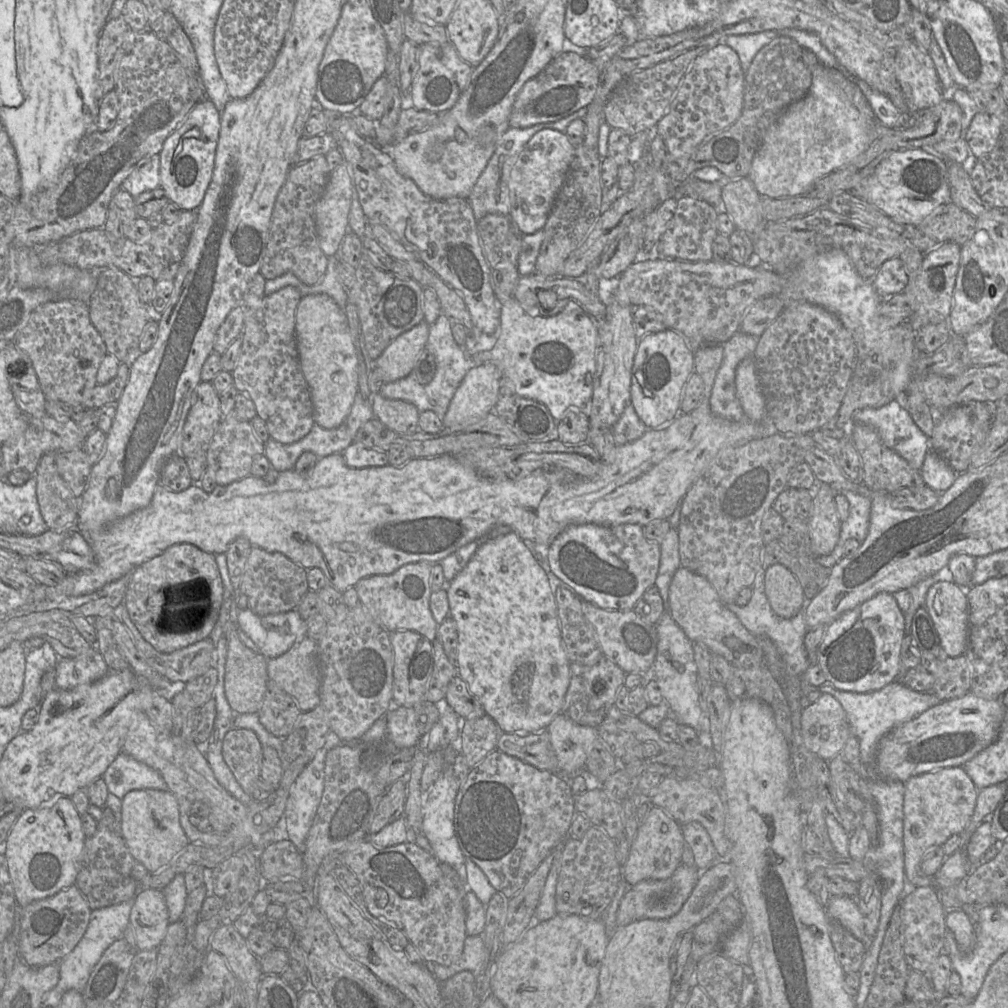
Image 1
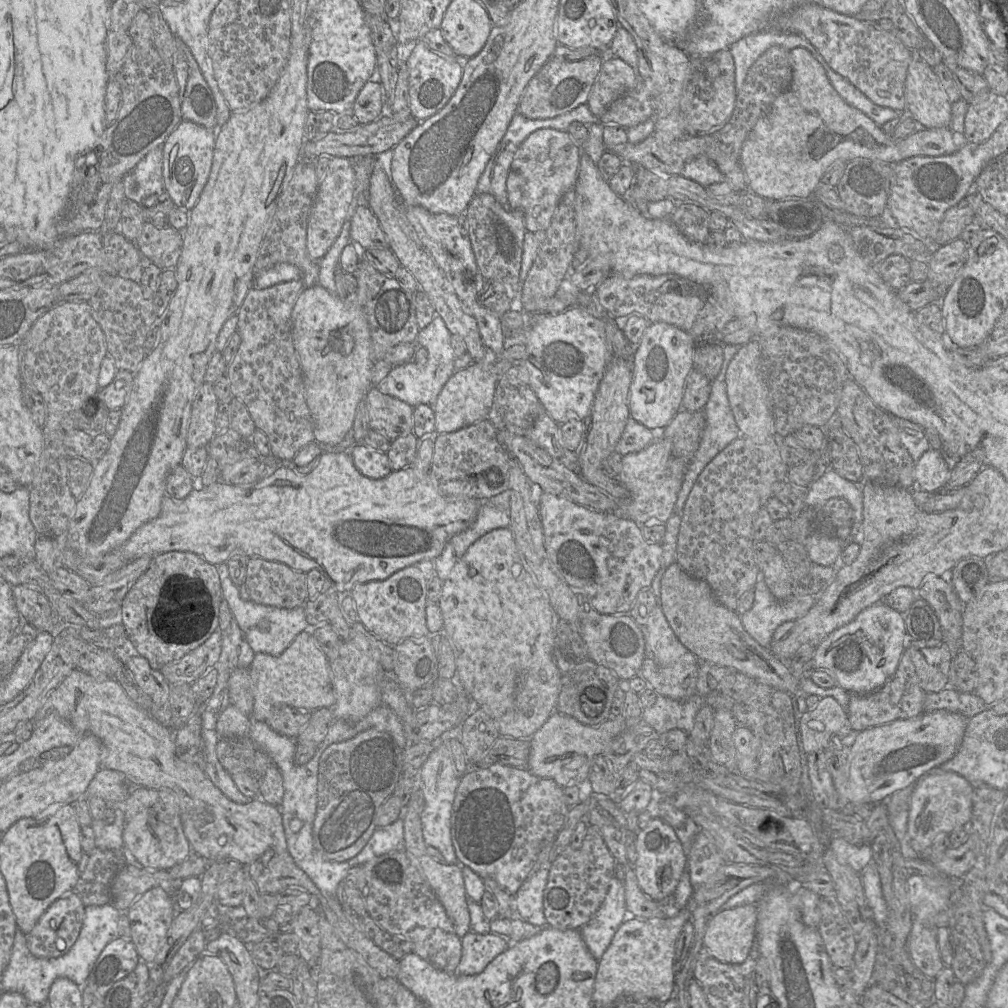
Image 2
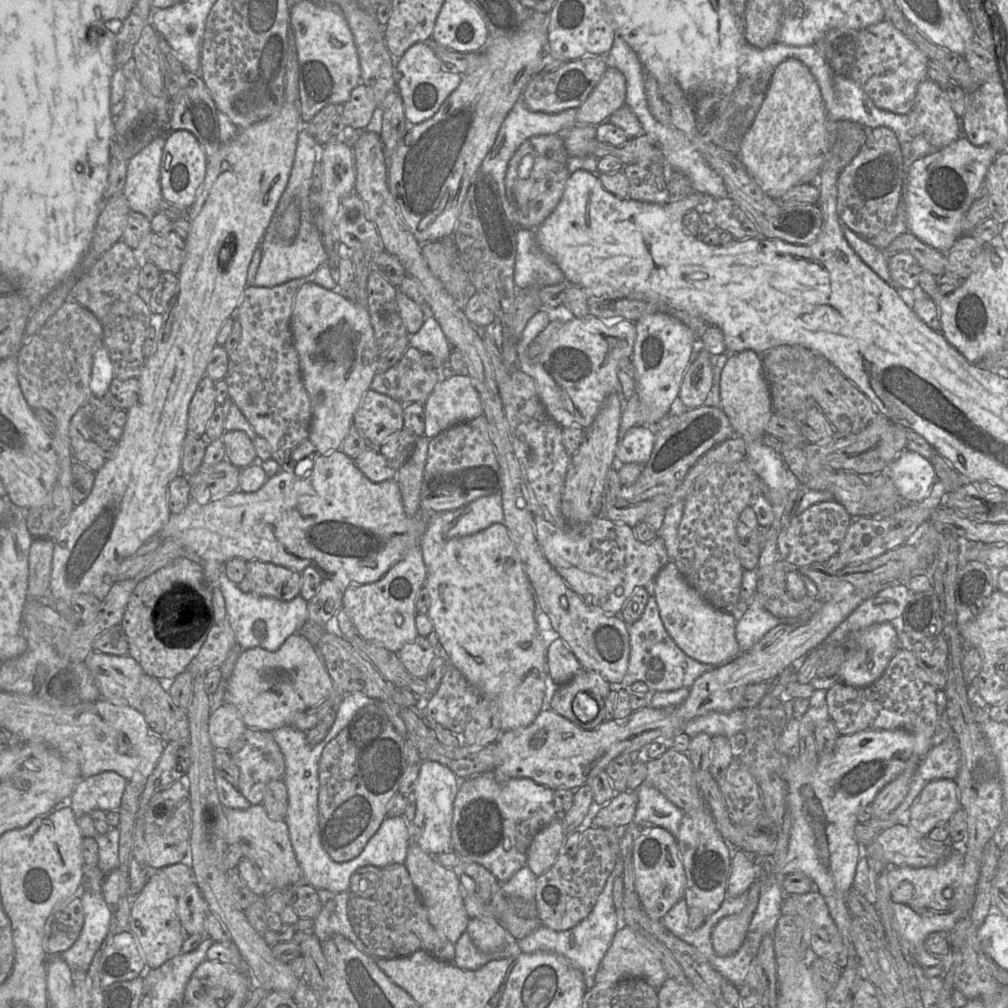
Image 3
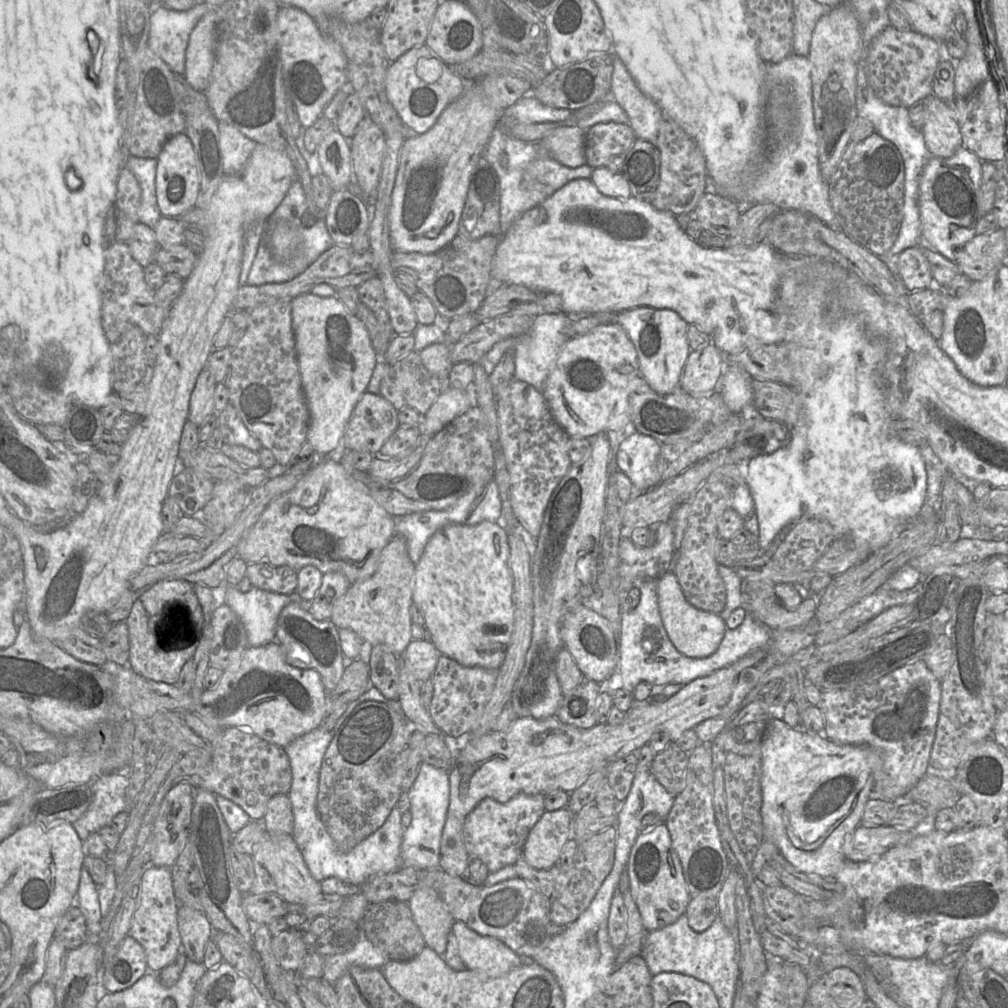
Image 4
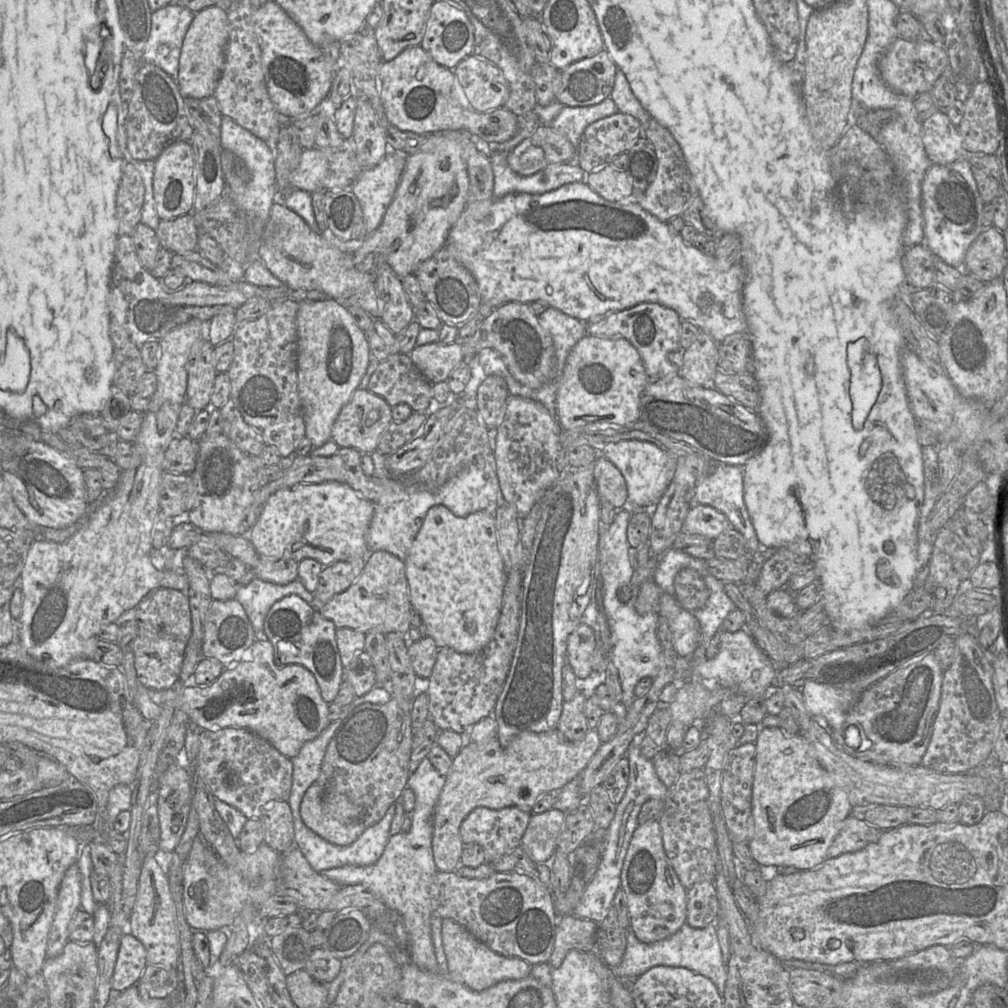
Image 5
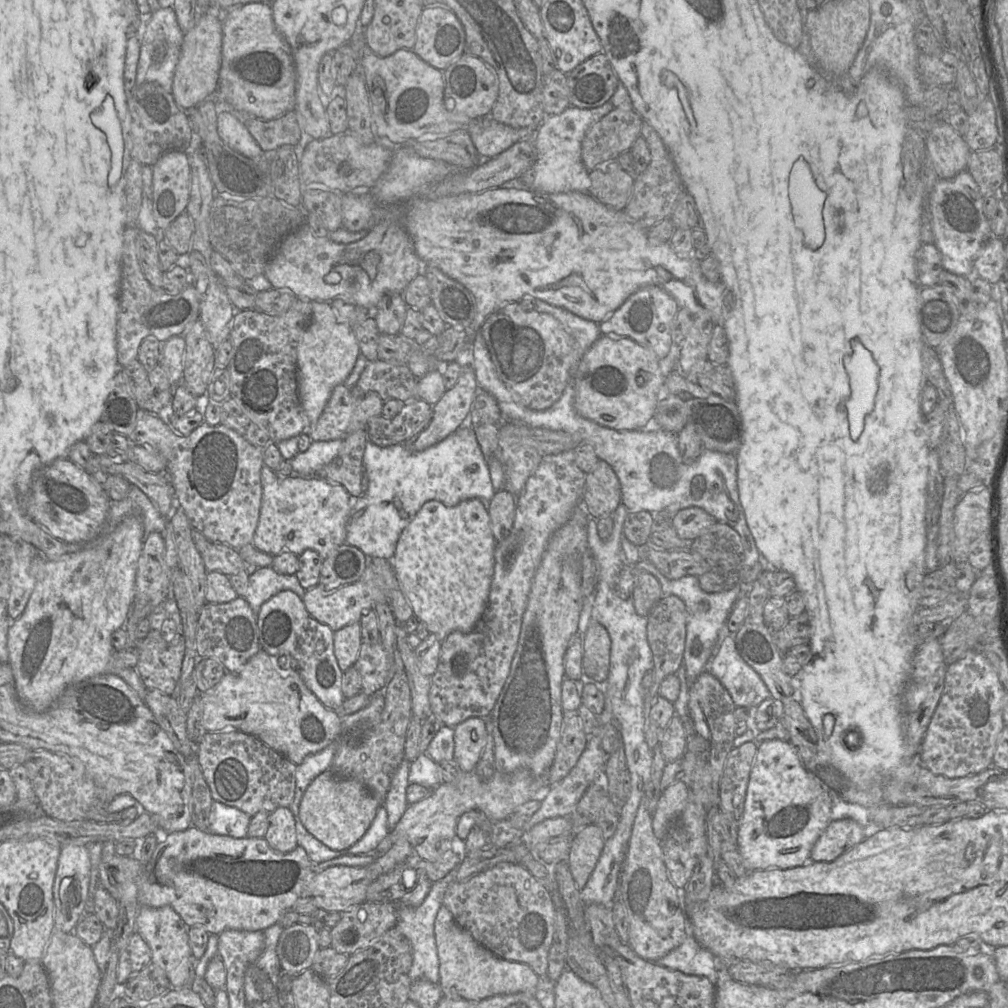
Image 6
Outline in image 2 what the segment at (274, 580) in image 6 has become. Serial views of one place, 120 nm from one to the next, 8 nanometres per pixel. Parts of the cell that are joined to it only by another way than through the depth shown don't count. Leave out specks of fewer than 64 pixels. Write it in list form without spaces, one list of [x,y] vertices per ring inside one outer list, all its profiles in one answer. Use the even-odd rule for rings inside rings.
[[[227,563],[217,565],[217,571],[223,598],[227,601],[234,619],[255,653],[278,656],[287,649],[299,633],[309,629],[303,606],[287,609],[256,604],[251,600],[245,601],[239,595],[239,587],[232,582],[229,576]]]

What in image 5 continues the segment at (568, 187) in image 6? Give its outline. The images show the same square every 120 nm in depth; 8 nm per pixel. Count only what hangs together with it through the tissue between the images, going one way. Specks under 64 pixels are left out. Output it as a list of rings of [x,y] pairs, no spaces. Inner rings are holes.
[[[610,97],[592,106],[564,106],[550,126],[561,132],[578,148],[582,133],[590,124],[617,112],[619,112],[618,108]]]

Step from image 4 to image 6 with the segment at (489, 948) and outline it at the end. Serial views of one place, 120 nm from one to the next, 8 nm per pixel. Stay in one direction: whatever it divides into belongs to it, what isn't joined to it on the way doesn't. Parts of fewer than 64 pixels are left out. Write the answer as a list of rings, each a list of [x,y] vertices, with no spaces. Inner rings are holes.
[[[443,905],[435,919],[434,935],[439,958],[439,985],[444,997],[481,1001],[496,995],[524,993],[535,996],[539,977],[530,966],[492,954],[457,925],[451,912]]]

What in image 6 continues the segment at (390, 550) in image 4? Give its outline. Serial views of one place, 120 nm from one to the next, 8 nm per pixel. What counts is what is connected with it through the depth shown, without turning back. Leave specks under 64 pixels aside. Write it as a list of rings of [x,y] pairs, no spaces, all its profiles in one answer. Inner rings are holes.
[[[378,557],[366,559],[365,570],[358,581],[333,591],[326,591],[317,585],[310,590],[306,590],[302,601],[310,616],[329,626],[333,632],[347,625],[359,623],[362,614],[366,610],[373,610],[377,602],[386,602],[388,604],[398,624],[403,624],[409,618],[415,616],[399,586],[390,560]]]

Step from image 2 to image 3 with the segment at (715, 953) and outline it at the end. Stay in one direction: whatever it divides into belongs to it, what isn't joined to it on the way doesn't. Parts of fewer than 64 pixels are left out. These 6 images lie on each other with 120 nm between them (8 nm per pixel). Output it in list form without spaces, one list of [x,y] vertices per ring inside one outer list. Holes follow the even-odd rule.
[[[756,880],[750,890],[747,890],[747,902],[744,908],[737,914],[732,914],[722,918],[712,930],[711,942],[715,953],[719,956],[729,956],[734,954],[741,947],[745,940],[750,922],[757,908],[759,896],[761,894],[761,882]]]

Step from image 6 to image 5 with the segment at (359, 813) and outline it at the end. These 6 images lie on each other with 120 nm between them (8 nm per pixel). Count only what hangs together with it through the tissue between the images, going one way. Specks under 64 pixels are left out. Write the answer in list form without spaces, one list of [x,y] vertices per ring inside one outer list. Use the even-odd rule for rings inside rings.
[[[315,781],[306,790],[301,801],[300,813],[303,822],[308,828],[326,841],[339,846],[347,846],[352,844],[366,829],[362,821],[361,809],[352,803],[347,796],[332,790],[326,790],[325,787],[318,781]]]

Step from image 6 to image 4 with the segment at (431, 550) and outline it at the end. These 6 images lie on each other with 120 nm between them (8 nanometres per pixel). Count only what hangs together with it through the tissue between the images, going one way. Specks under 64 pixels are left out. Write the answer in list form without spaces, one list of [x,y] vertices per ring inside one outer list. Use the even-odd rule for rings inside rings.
[[[501,522],[448,524],[428,540],[415,566],[412,600],[421,607],[425,628],[441,655],[467,667],[498,670],[502,665],[514,626],[509,552]]]

